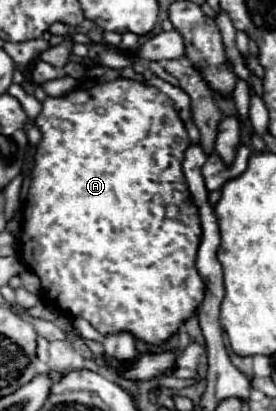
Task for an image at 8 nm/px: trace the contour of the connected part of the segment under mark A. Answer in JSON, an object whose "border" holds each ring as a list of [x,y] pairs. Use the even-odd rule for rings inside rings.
{"border":[[[116,78],[112,82],[96,84],[86,90],[74,90],[66,96],[58,96],[58,98],[48,96],[42,102],[42,112],[38,114],[38,118],[34,122],[40,130],[44,128],[42,130],[44,142],[40,140],[38,150],[36,150],[32,184],[28,190],[24,212],[22,212],[22,228],[24,230],[20,236],[18,252],[20,252],[22,262],[40,278],[44,298],[50,300],[52,304],[56,304],[62,312],[66,312],[70,316],[86,318],[100,334],[114,334],[114,332],[128,330],[136,338],[146,340],[150,344],[160,344],[160,342],[168,340],[172,334],[178,332],[178,326],[186,318],[194,316],[196,308],[200,306],[200,302],[204,298],[204,282],[196,270],[196,252],[198,252],[202,230],[200,230],[198,212],[190,200],[190,192],[188,192],[186,178],[182,172],[182,160],[184,160],[186,148],[190,146],[190,138],[184,128],[184,122],[180,120],[180,116],[174,110],[174,102],[154,86],[134,82],[128,78]],[[166,204],[182,204],[182,216],[174,218],[174,220],[168,218]]]}

